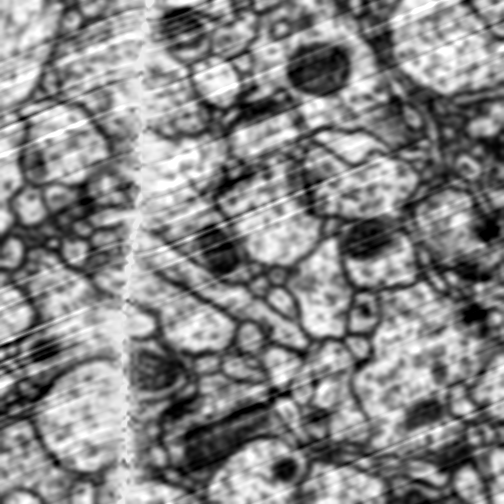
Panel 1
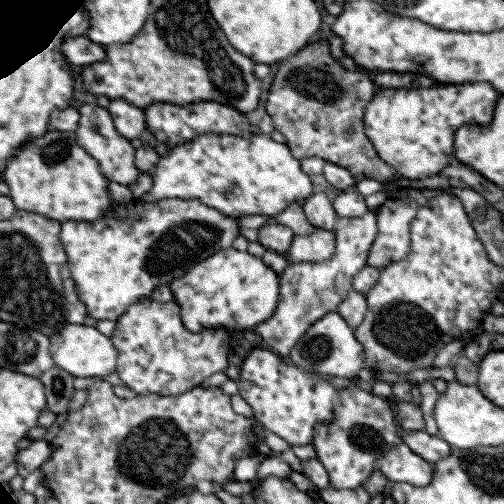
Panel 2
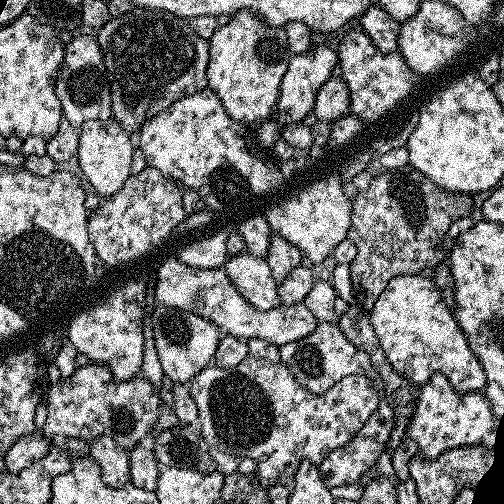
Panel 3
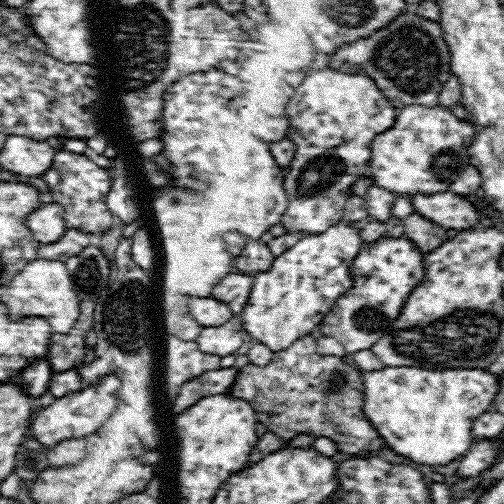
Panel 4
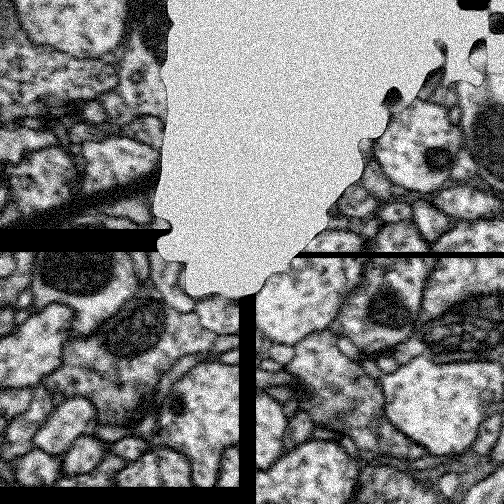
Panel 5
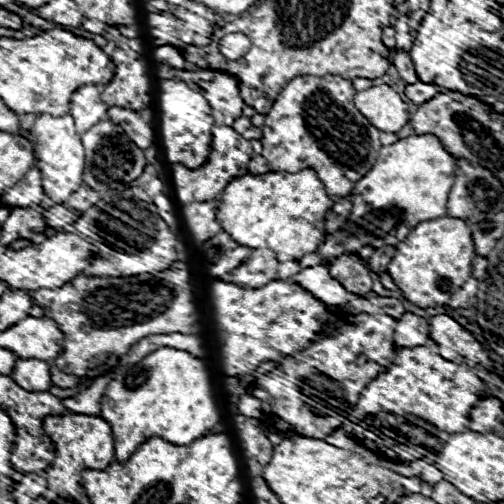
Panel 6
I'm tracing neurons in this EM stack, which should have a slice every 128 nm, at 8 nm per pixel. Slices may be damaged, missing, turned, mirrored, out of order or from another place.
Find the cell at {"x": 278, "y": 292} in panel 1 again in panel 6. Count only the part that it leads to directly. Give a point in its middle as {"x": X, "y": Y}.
{"x": 259, "y": 268}

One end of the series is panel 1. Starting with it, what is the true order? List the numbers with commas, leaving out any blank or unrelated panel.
1, 2, 3, 4, 5, 6

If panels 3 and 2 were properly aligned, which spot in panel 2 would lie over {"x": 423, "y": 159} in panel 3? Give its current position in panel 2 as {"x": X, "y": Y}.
{"x": 261, "y": 53}

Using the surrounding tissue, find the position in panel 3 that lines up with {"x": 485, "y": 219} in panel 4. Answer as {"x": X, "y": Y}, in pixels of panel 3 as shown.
{"x": 333, "y": 33}

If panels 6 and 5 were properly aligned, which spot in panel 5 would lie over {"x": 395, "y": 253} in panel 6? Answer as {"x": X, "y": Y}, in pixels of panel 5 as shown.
{"x": 377, "y": 155}

